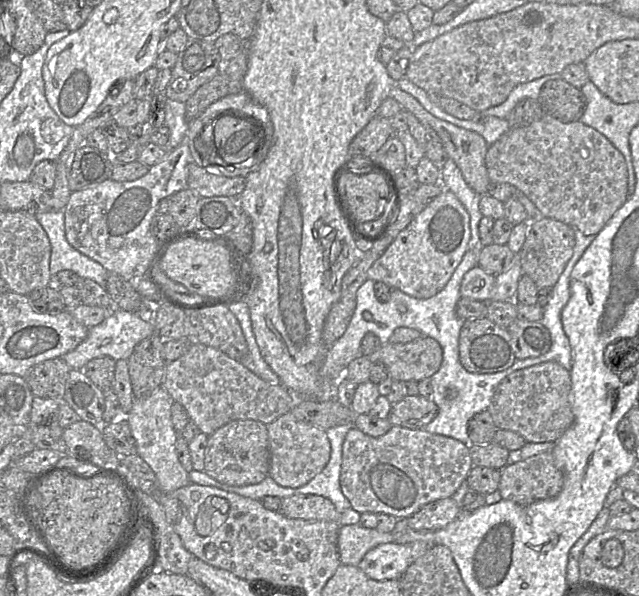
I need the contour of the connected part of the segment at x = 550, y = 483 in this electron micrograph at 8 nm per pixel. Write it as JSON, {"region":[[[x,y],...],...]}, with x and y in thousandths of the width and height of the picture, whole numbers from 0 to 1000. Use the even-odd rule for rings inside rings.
{"region":[[[854,757],[787,784],[779,824],[787,839],[822,849],[870,834],[879,815],[881,795]]]}

